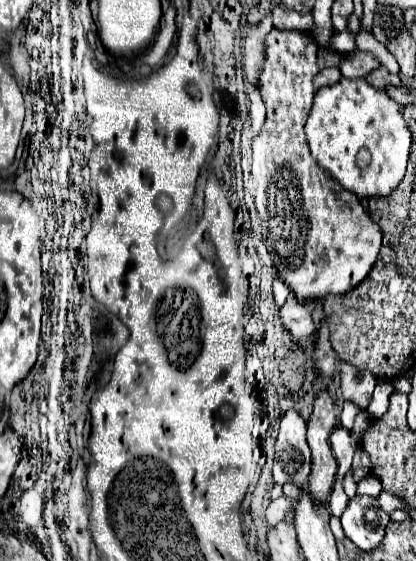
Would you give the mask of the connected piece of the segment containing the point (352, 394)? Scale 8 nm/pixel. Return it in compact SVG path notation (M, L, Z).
M340 363L340 389L346 401L364 411L370 403L374 385L376 377L370 371L360 371L348 363Z

